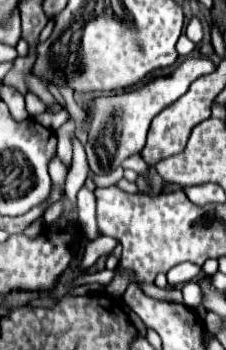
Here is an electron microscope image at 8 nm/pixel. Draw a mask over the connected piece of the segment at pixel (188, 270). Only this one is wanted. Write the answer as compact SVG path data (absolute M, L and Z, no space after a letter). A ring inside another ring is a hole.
M180 263L178 267L172 267L172 271L166 277L168 277L168 283L176 287L196 279L196 275L200 275L200 267L194 267L192 263Z

